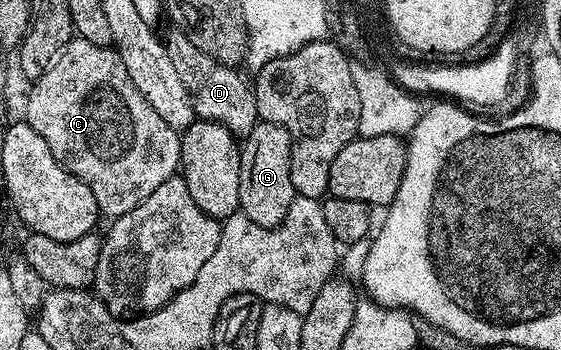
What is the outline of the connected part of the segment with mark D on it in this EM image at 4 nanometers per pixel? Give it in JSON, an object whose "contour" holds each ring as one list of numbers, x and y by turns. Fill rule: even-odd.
{"contour":[[169,28,168,37,163,38,166,51,170,55,170,63,174,63,174,71,182,78,182,87,192,100,192,106,197,118,202,121,213,121,226,127,237,138,243,139,250,135,258,120,258,107,256,106,256,90,246,78,240,74,239,68,218,63,206,51,194,47,182,30]]}

